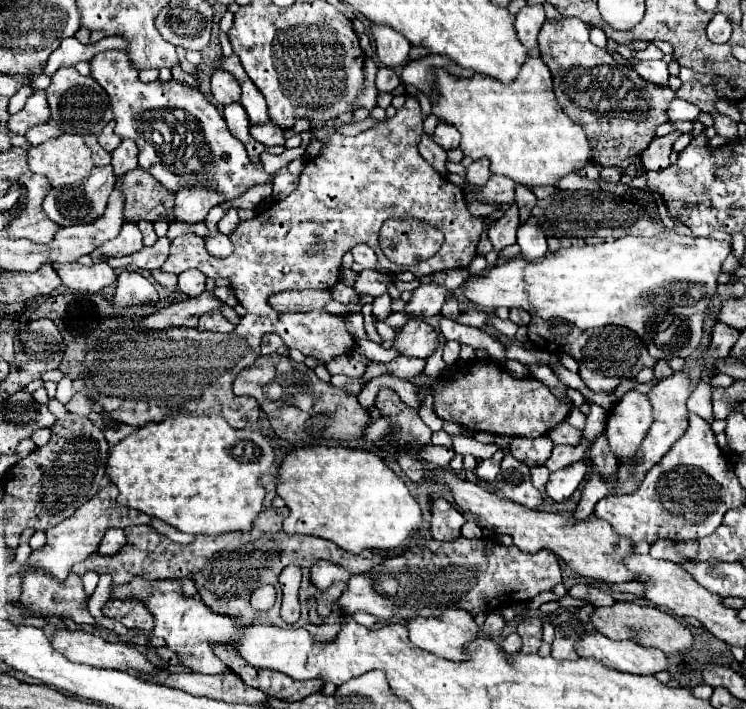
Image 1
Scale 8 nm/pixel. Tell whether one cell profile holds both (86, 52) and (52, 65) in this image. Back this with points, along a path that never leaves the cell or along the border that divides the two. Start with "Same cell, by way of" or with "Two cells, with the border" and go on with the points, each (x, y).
Same cell, by way of (78, 55)

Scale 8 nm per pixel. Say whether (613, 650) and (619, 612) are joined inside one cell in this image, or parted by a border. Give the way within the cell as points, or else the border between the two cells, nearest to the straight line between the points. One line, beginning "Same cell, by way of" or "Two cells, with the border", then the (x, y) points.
Two cells, with the border (595, 632), (601, 633), (614, 641), (635, 639), (640, 645), (661, 649), (668, 656)

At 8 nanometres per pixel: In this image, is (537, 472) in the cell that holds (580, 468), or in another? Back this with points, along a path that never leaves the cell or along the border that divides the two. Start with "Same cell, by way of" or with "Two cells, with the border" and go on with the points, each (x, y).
Two cells, with the border (544, 493), (551, 472)

